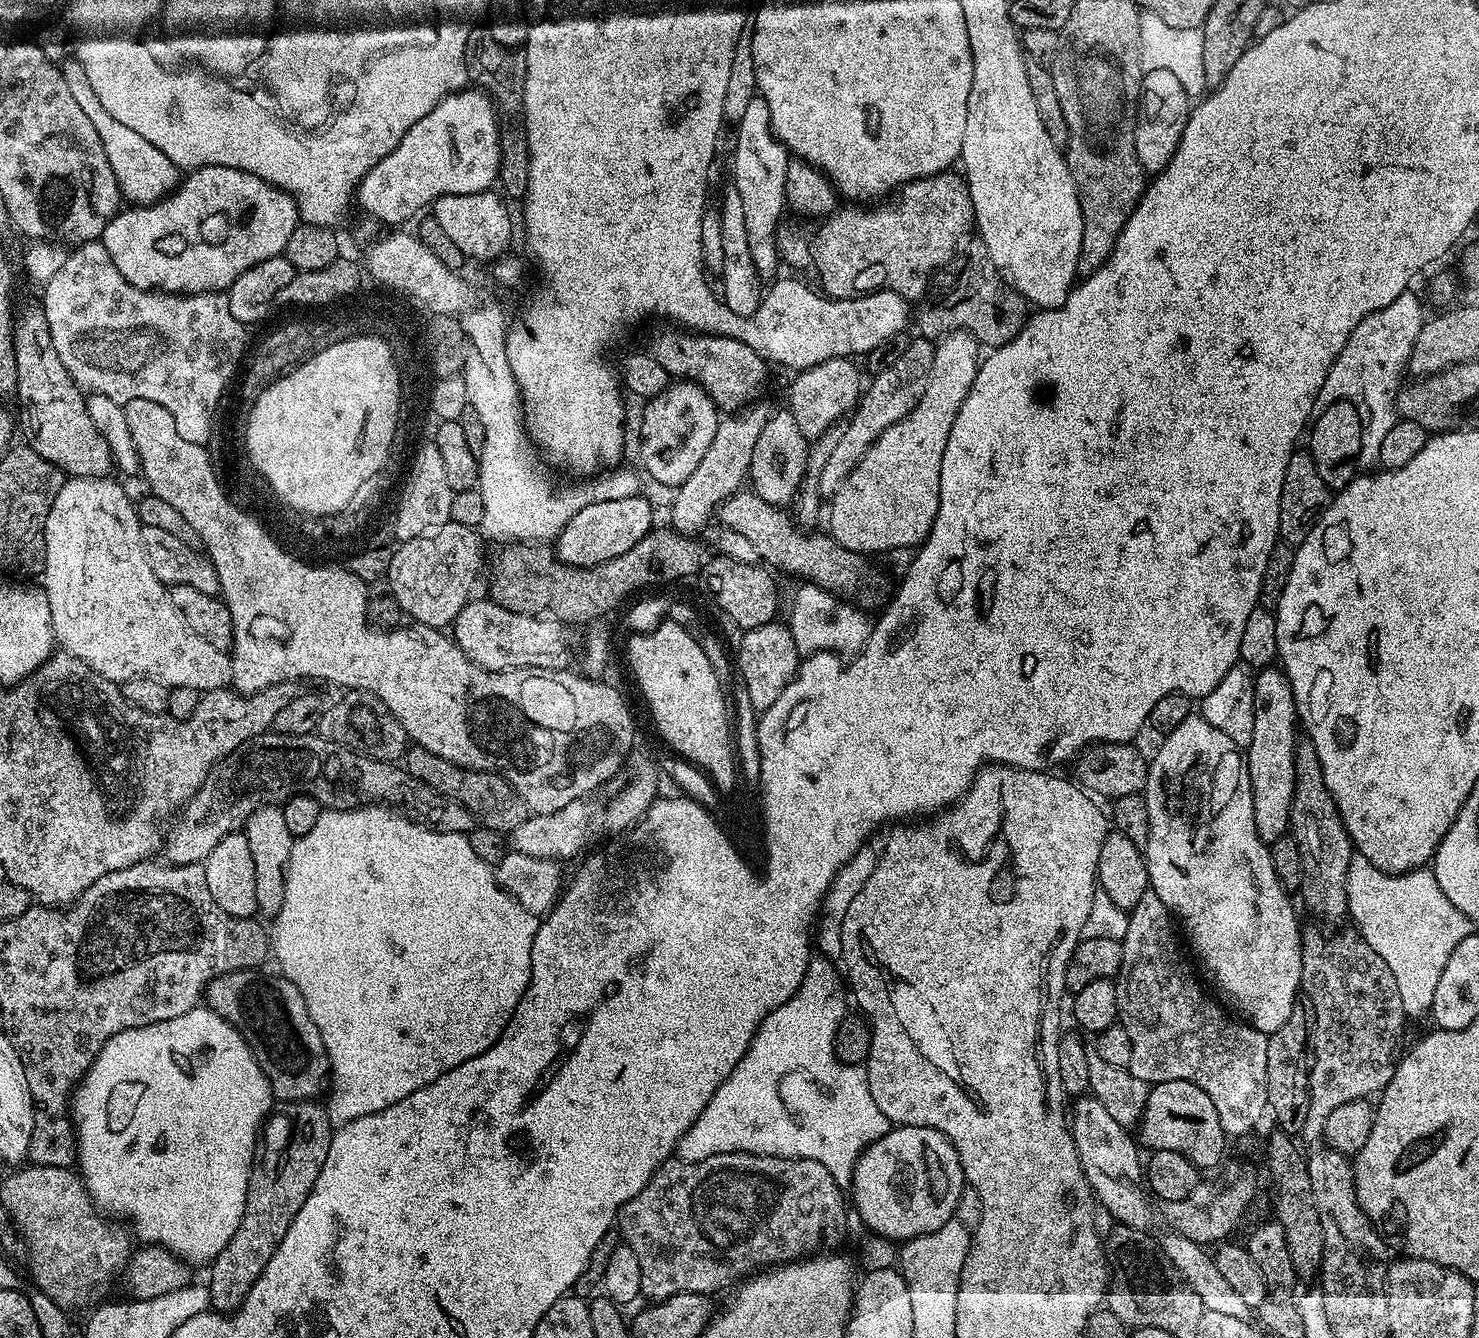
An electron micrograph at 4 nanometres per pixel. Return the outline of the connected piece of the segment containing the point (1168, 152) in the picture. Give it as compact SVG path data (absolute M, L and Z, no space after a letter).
M1170 70L1144 72L1140 82L1140 98L1134 109L1134 146L1140 167L1155 174L1166 167L1190 115L1190 98L1182 90L1182 82Z

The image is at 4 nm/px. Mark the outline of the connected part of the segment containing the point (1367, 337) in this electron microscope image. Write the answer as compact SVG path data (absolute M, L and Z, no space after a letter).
M1409 290L1398 294L1398 298L1394 298L1394 302L1390 302L1390 306L1382 306L1380 310L1374 310L1369 316L1362 318L1358 322L1358 326L1354 326L1346 346L1342 346L1338 358L1332 363L1332 369L1326 374L1326 382L1322 393L1323 399L1328 402L1349 400L1360 415L1360 421L1364 429L1362 430L1362 446L1360 447L1358 464L1364 470L1371 469L1368 467L1379 461L1382 438L1386 438L1390 426L1394 426L1398 419L1396 394L1402 387L1400 375L1405 375L1408 359L1414 350L1414 342L1418 338L1426 319L1424 308L1420 305L1420 300L1414 292Z

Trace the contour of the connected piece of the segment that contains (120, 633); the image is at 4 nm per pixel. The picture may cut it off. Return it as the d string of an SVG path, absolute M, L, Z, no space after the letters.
M80 476L65 479L64 485L54 498L54 506L50 506L50 514L46 518L44 527L46 562L42 573L42 587L50 602L50 622L55 643L74 658L86 662L86 666L90 666L90 670L102 674L102 678L112 680L119 685L132 678L154 678L158 682L167 684L169 688L190 686L201 694L223 689L232 679L229 657L221 649L210 646L210 642L206 642L206 638L198 638L198 634L194 634L194 630L190 630L186 618L177 610L174 602L170 602L168 588L157 578L154 570L150 570L150 562L146 558L146 550L142 546L142 534L140 533L142 525L140 517L136 514L136 504L124 493L123 486L112 479Z

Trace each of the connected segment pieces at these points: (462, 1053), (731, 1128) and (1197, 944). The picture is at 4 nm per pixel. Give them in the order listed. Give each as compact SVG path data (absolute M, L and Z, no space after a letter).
M387 806L360 807L364 808L352 808L349 812L321 811L318 822L314 822L314 830L310 830L310 834L298 836L293 839L290 858L288 859L286 894L282 902L282 910L274 917L273 924L276 925L270 928L271 955L274 957L274 960L276 956L277 962L280 963L279 971L285 978L290 982L294 982L294 986L298 986L298 990L306 1002L306 1010L310 1010L310 1018L314 1018L314 1026L318 1026L318 1034L322 1034L322 1042L326 1046L326 1054L328 1055L330 1080L331 1083L336 1083L336 1089L332 1092L332 1101L327 1101L326 1107L329 1118L332 1120L333 1125L336 1126L348 1124L354 1118L362 1118L366 1114L384 1110L386 1106L390 1106L394 1102L398 1102L402 1098L414 1094L414 1090L422 1090L427 1084L433 1084L439 1076L446 1074L450 1070L454 1070L454 1066L462 1066L462 1062L466 1062L470 1058L482 1054L490 1046L494 1046L496 1039L504 1033L504 1027L510 1023L512 1015L516 1013L518 1002L524 997L524 991L528 989L530 970L532 969L534 934L540 928L540 920L534 914L522 910L522 906L518 906L518 902L514 902L514 898L510 898L510 894L506 894L504 889L497 884L493 865L482 862L482 858L478 858L478 854L474 854L474 846L470 846L465 833L435 832L433 828L424 828L421 824L416 824L413 820L408 820L404 815Z
M813 955L798 990L760 1024L747 1054L718 1086L690 1130L680 1137L675 1155L687 1164L727 1152L817 1160L834 1174L840 1188L851 1189L856 1160L865 1148L890 1131L890 1122L870 1094L867 1071L858 1064L843 1064L836 1054L836 1031L846 1014L844 992L846 996L841 969L827 956Z
M1190 714L1161 740L1164 741L1161 742L1156 757L1151 757L1148 765L1148 777L1142 793L1146 802L1146 810L1150 810L1150 838L1148 845L1142 851L1144 859L1148 861L1148 883L1151 891L1156 892L1158 898L1162 898L1169 913L1178 921L1182 932L1182 927L1184 927L1184 932L1188 935L1188 940L1192 943L1197 958L1204 963L1205 970L1216 979L1217 986L1232 999L1233 1006L1237 1008L1235 1011L1259 1032L1265 1034L1277 1032L1282 1026L1282 1022L1286 1022L1286 1018L1290 1018L1292 1003L1296 1001L1302 988L1300 983L1302 924L1296 921L1296 912L1292 909L1291 902L1288 901L1291 900L1289 893L1284 891L1278 874L1274 870L1269 845L1264 843L1264 839L1261 838L1254 826L1252 791L1250 790L1250 778L1246 771L1245 757L1242 755L1241 749L1237 748L1234 742L1230 742L1230 738L1226 738L1226 734L1222 734L1222 730L1214 730L1214 726L1210 726L1210 722L1206 722L1203 715L1200 714Z

